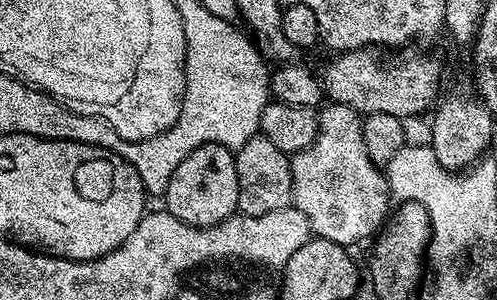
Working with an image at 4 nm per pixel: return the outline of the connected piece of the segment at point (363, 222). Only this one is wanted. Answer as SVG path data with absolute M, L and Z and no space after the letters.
M333 101L322 109L313 145L297 151L290 160L290 198L292 206L308 217L311 232L317 238L350 249L361 239L369 240L383 226L392 211L392 196L383 168L370 160L368 149L364 149L363 116L348 105Z

